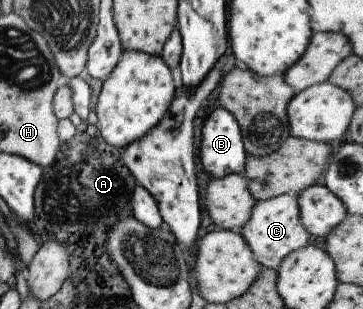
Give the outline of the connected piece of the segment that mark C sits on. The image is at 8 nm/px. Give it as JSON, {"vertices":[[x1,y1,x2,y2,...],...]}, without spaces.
{"vertices":[[291,194,258,200,252,206,249,218,238,231,262,267,276,270,285,255,311,242,312,237,304,229,298,214,297,196]]}

